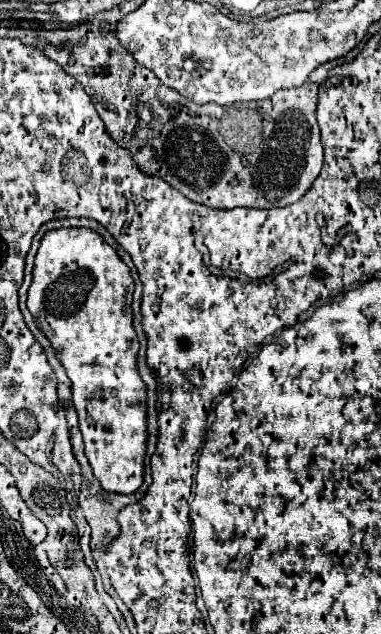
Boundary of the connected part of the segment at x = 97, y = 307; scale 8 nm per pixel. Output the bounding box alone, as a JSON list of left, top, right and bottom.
[26,227,148,495]

